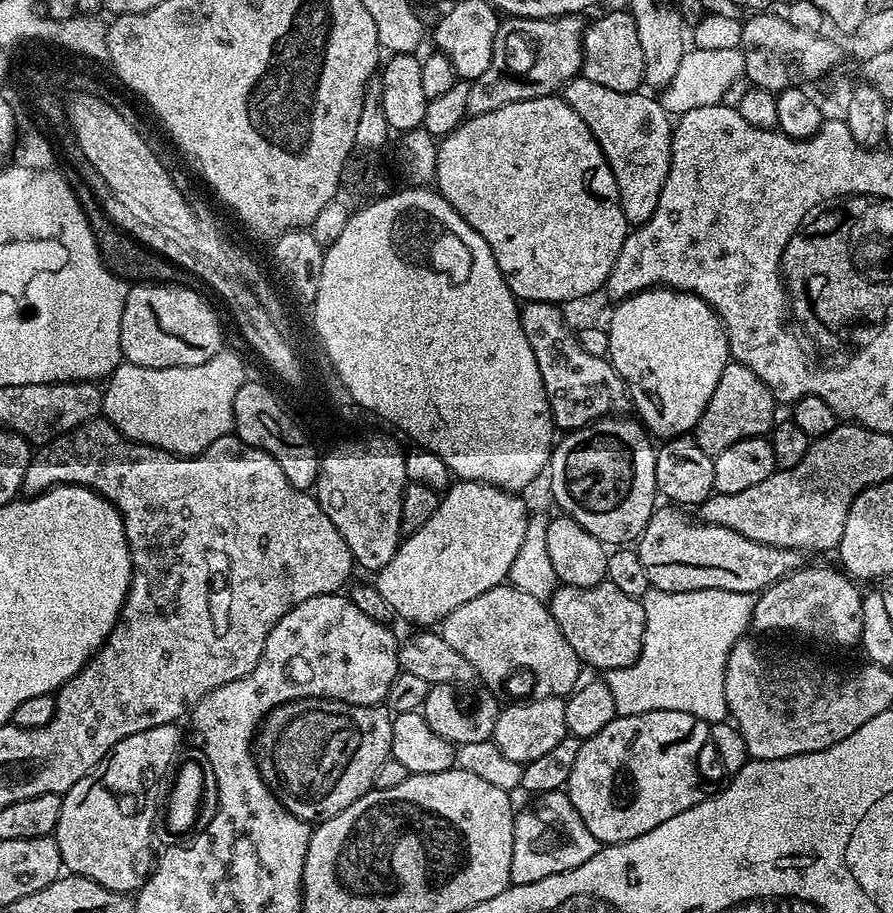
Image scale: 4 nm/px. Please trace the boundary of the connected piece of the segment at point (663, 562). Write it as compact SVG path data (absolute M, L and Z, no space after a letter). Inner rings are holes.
M680 506L657 507L635 545L638 558L642 558L648 583L653 588L663 592L717 588L759 594L781 576L789 576L791 572L805 567L805 553L797 548L766 546L744 538L726 526L706 524L699 518L691 520L684 512L687 511Z

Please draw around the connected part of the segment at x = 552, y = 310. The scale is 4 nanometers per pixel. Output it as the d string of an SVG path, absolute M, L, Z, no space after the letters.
M528 302L521 307L520 321L526 330L526 342L534 350L534 362L542 374L552 422L557 429L571 430L593 424L609 414L620 414L629 407L628 387L614 366L603 356L586 354L580 345L580 337L564 321L559 307L546 302Z

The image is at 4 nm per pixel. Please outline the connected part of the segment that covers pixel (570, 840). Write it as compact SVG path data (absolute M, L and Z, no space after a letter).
M567 791L547 792L535 797L534 803L533 808L515 813L514 854L510 866L512 884L538 882L574 870L582 866L582 862L590 862L602 847L600 840L586 830L586 822L578 818L578 810L574 810L574 802L570 802Z

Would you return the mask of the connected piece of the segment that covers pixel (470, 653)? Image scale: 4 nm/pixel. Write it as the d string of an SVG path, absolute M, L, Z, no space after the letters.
M509 582L486 590L486 594L478 594L478 598L470 598L470 602L462 602L458 610L450 610L438 631L453 650L458 650L474 666L477 677L488 684L502 683L519 668L536 672L534 692L542 698L568 698L581 683L582 661L574 654L574 646L562 638L551 607Z

